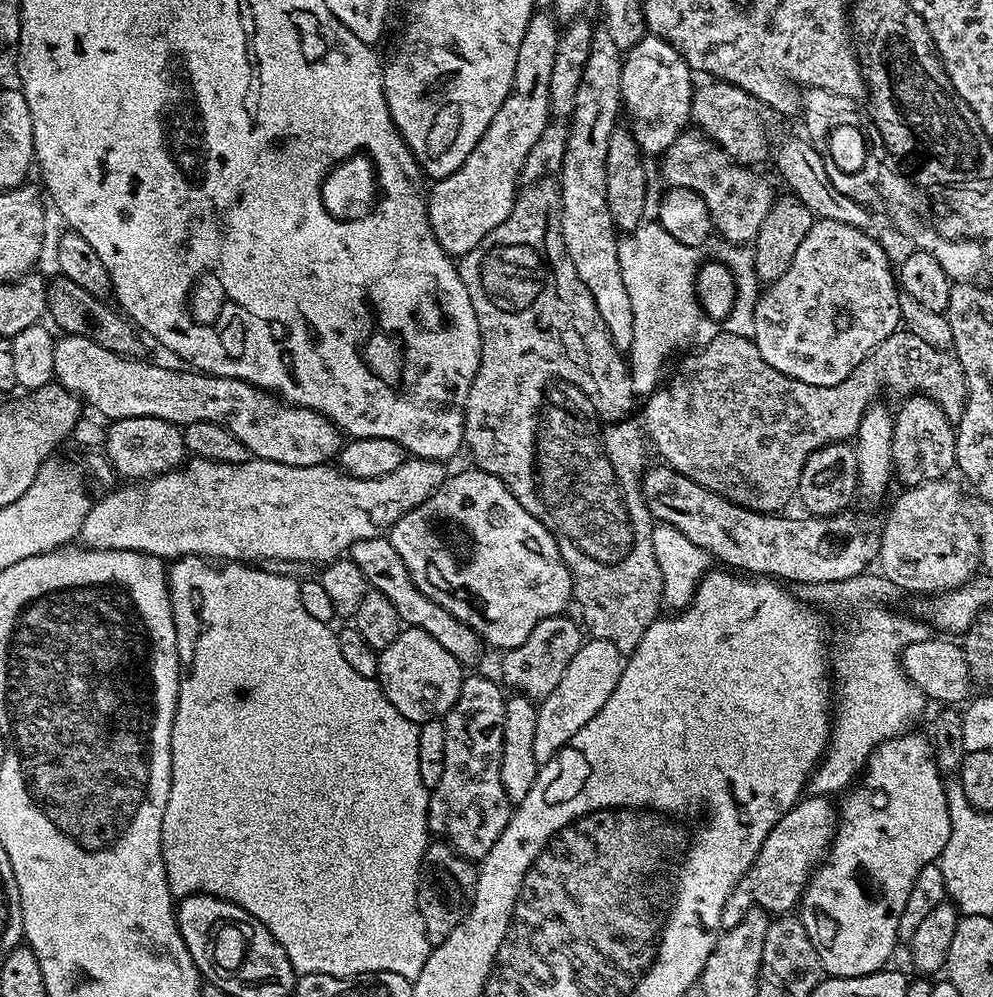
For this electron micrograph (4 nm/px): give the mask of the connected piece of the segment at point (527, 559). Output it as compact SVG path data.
M479 470L471 471L460 472L457 476L456 473L449 475L430 498L423 500L414 510L402 514L402 518L398 518L398 522L390 530L390 539L394 550L398 550L398 556L402 558L410 578L414 578L414 584L428 598L434 598L434 602L438 602L438 606L450 610L450 614L454 614L454 618L458 618L463 624L474 629L485 645L492 647L493 644L494 647L500 648L499 650L507 650L514 646L522 646L522 642L526 642L526 638L530 638L530 630L534 630L534 626L538 626L538 622L542 622L542 618L561 615L567 609L564 607L573 603L572 575L566 562L560 557L551 528L542 526L542 522L538 522L538 518L534 518L534 514L530 514L530 510L526 510L526 506L522 506L522 502L518 502L518 498L514 498L514 494L510 494L508 487L497 476Z

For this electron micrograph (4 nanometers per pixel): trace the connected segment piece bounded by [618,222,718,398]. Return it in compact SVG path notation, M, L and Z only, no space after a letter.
M642 222L630 235L621 235L619 242L618 266L622 266L622 282L626 282L630 306L634 309L634 342L630 342L630 350L626 353L632 373L632 395L636 398L647 398L661 383L660 371L663 370L668 356L674 355L679 348L690 347L691 344L707 344L711 337L717 335L718 328L705 315L697 299L696 276L702 263L701 253L697 249L682 246L678 238L670 238L670 234L666 234L666 230L662 230L662 226L655 222Z

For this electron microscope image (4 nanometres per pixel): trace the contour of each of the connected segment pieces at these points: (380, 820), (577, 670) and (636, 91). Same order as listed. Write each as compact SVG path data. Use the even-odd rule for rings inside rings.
M183 556L180 559L173 559L168 574L168 593L172 599L172 617L176 627L176 645L178 646L178 658L182 675L180 678L180 689L178 690L178 706L174 714L174 726L170 734L170 750L172 751L172 785L170 786L170 798L166 802L166 814L162 818L162 850L164 851L164 865L168 875L168 885L173 897L183 898L198 892L205 892L207 896L217 896L223 900L234 902L242 906L286 950L286 954L292 963L292 969L300 976L306 974L330 974L331 976L364 976L368 972L389 972L390 974L402 974L402 978L415 981L418 974L422 974L422 966L426 966L428 955L434 945L428 941L426 926L422 922L422 914L418 910L416 895L420 889L422 879L422 865L424 852L430 843L428 830L428 798L430 790L422 782L422 770L418 770L418 734L420 729L417 724L410 722L406 714L398 714L394 710L394 702L386 698L386 694L380 689L375 679L358 674L346 658L342 658L342 650L336 641L337 633L329 625L318 622L311 614L306 614L300 597L300 580L278 574L274 570L268 572L264 566L249 566L244 562L228 562L223 566L213 566L207 559L198 556Z
M588 638L583 641L566 666L566 674L562 674L562 682L554 686L554 694L550 694L544 700L539 701L536 717L538 718L538 730L534 732L534 758L537 765L543 766L555 758L565 746L606 706L606 698L614 694L614 690L620 681L622 671L622 653L613 646L609 640L597 640Z
M646 35L638 46L622 56L622 90L620 99L626 116L633 120L630 131L645 157L663 157L664 151L689 127L692 114L694 73L688 64L662 38Z

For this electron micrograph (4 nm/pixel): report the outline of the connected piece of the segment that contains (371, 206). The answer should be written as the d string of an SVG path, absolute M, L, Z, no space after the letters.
M352 148L352 152L344 152L344 156L322 158L322 167L316 172L316 200L320 200L320 208L325 208L326 214L339 220L352 224L372 220L372 216L380 212L380 204L384 204L384 179L380 177L380 164L376 164L372 148Z

